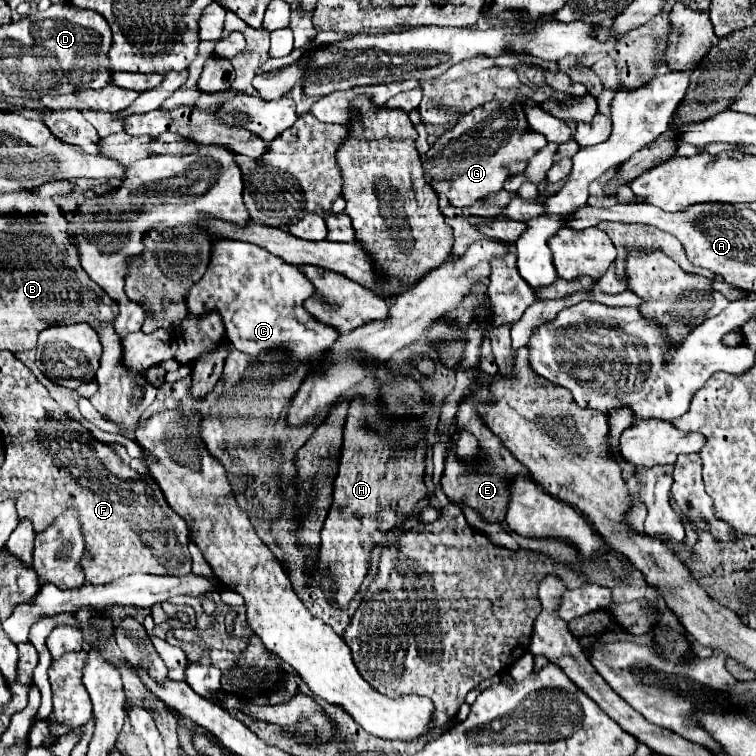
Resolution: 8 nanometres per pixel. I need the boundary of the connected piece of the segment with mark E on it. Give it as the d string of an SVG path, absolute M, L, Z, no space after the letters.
M482 384L482 386L472 386L472 396L470 400L462 402L460 408L458 408L458 418L456 418L456 424L466 428L468 432L472 432L478 440L480 440L480 448L484 452L484 458L482 462L476 466L476 470L470 470L466 464L460 464L460 460L454 458L454 452L450 450L448 452L448 458L446 458L446 470L444 470L444 476L442 476L442 490L444 494L450 498L452 504L464 504L464 506L470 506L472 510L476 510L484 520L488 522L502 522L504 516L506 516L506 506L508 506L508 480L516 474L522 474L528 478L528 470L518 464L518 460L514 460L514 456L508 452L508 448L500 442L498 436L494 436L482 420L478 420L478 400L486 398L488 396L488 384Z

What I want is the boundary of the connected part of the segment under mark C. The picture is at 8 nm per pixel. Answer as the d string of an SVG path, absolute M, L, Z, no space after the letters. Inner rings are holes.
M214 238L208 268L204 276L184 294L184 300L188 314L196 318L218 312L224 322L228 342L236 350L274 364L276 378L288 378L300 368L306 368L306 374L316 372L324 362L328 362L332 344L340 336L334 326L318 322L304 308L304 302L312 296L316 296L316 290L298 266L286 264L260 246ZM276 350L284 354L274 358L272 352Z

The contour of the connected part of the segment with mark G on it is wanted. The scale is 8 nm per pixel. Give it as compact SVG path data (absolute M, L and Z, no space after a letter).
M488 102L480 108L474 108L472 112L464 114L452 128L448 128L426 152L424 176L428 178L428 184L438 194L444 194L452 206L470 206L476 200L494 196L496 192L502 190L502 184L508 180L506 166L518 160L528 162L546 144L542 134L536 134L536 132L524 134L526 128L528 128L528 122L526 122L524 110L516 102Z

